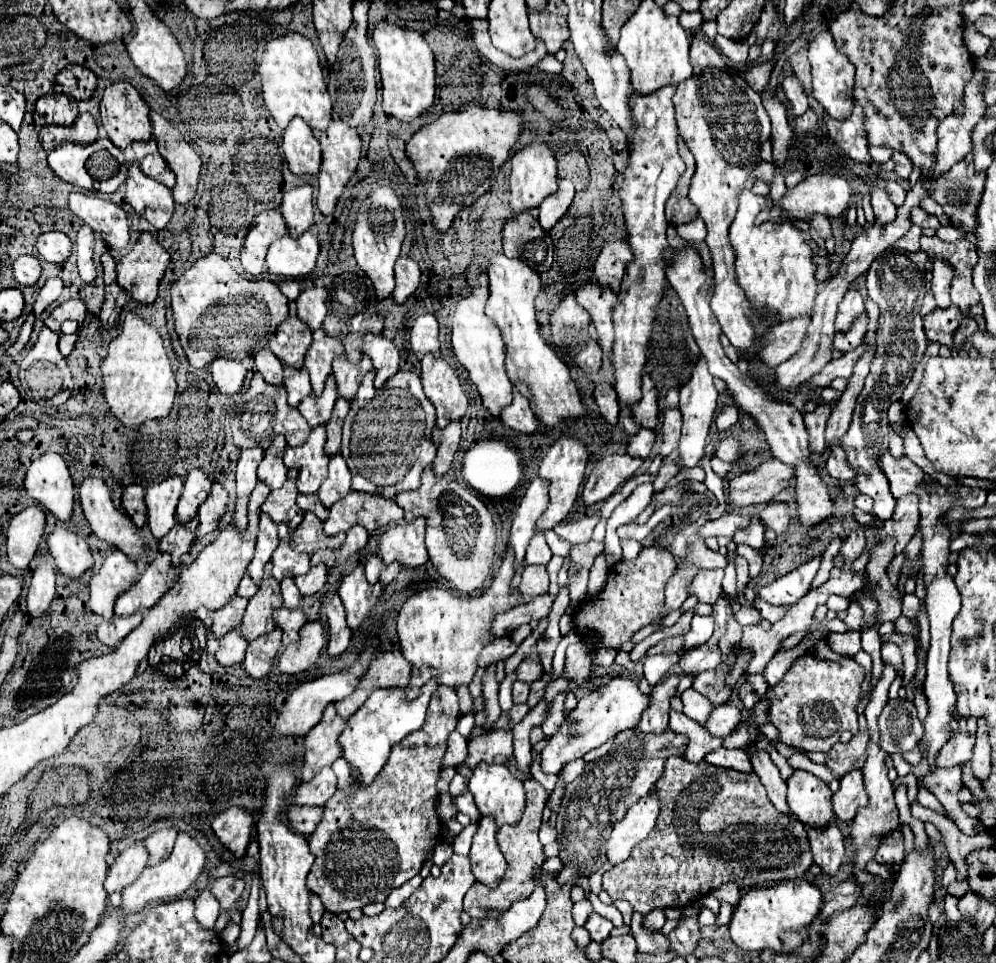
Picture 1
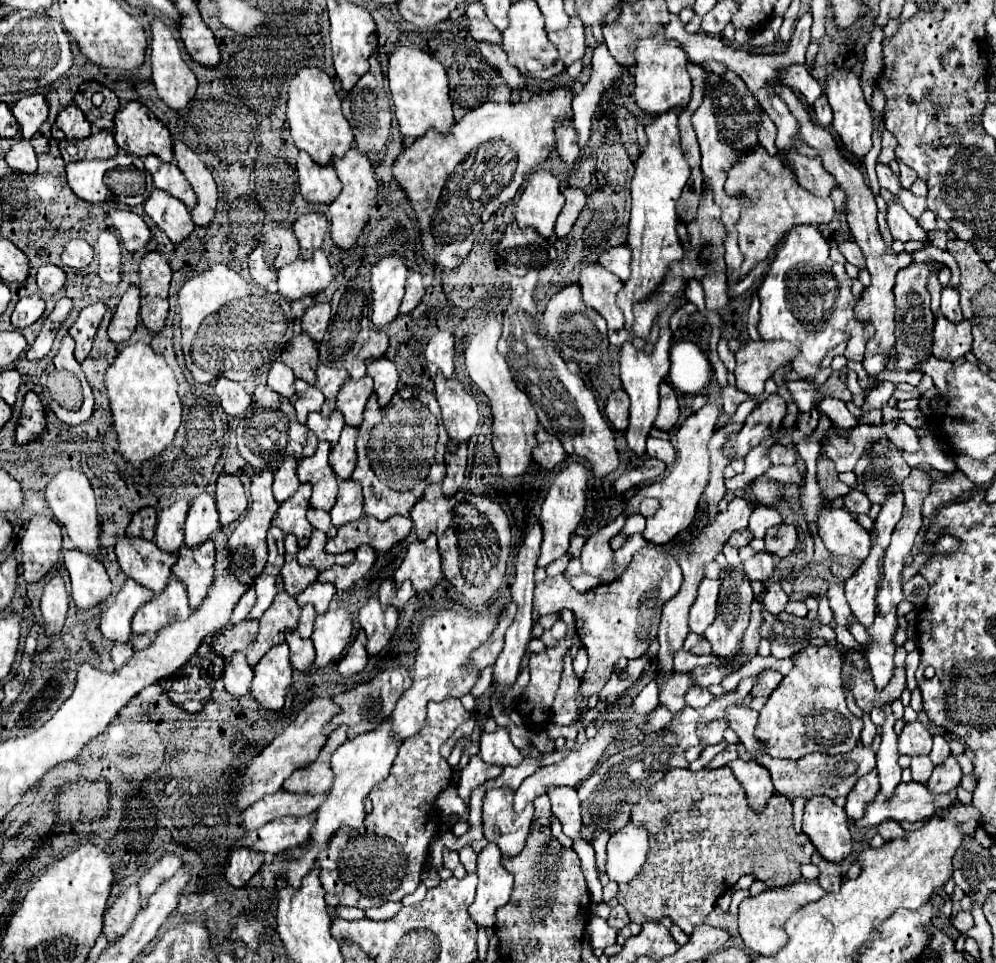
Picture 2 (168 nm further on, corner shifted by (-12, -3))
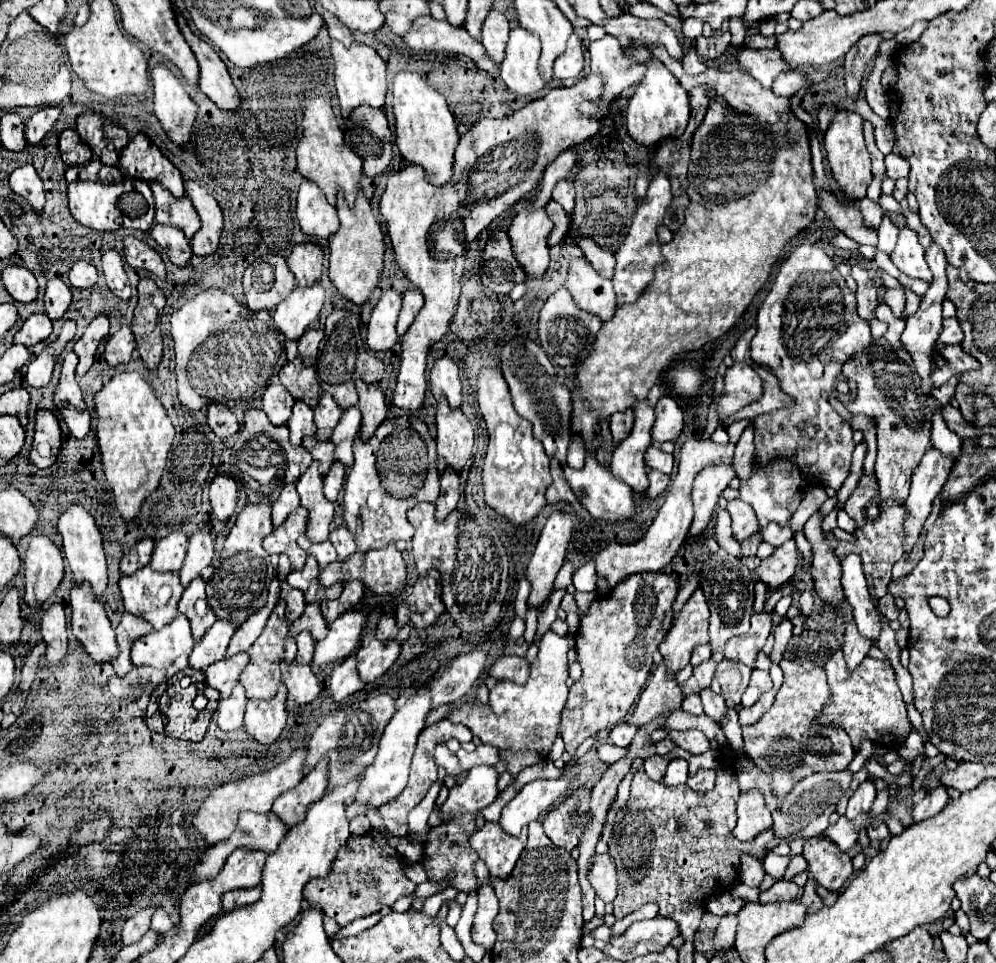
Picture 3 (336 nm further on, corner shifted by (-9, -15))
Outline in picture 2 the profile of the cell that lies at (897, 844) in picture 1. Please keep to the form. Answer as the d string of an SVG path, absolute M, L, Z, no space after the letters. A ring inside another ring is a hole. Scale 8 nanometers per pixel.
M884 820L884 824L880 824L878 826L878 832L880 832L880 836L886 840L886 842L890 842L890 840L894 840L894 838L904 838L904 830L900 828L900 824L898 822L892 822L892 820Z

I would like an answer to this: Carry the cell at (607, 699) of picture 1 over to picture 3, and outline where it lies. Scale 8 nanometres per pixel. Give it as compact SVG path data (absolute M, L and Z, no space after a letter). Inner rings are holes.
M567 778L533 780L525 784L521 792L507 806L503 806L499 818L501 828L507 834L517 836L521 828L547 814L557 800L563 800L569 794L569 786L571 782Z

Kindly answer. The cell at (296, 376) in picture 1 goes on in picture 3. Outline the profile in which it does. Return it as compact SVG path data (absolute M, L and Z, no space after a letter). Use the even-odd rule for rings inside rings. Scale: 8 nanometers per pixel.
M295 402L293 416L287 422L287 428L291 432L291 444L299 446L305 436L315 436L315 422L313 422L313 410L305 406L303 402Z

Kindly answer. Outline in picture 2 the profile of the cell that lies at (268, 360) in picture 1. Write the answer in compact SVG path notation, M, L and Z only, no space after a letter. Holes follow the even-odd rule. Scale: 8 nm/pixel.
M276 360L276 362L272 364L270 372L268 372L268 386L270 386L274 392L278 392L278 394L282 394L282 396L286 396L286 398L292 398L292 396L294 396L295 380L296 376L294 376L294 372L292 372L284 362L280 362L280 360Z

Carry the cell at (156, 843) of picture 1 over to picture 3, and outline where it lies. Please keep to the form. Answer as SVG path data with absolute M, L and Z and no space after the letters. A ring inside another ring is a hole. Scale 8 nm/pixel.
M145 908L145 910L137 912L133 918L129 918L129 920L125 922L123 932L121 932L121 942L123 942L123 946L141 940L141 936L149 930L149 922L151 922L153 912L155 912L155 908Z

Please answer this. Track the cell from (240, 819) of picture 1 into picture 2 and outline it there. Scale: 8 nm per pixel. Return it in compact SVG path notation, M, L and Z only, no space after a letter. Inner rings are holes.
M234 846L230 848L230 856L228 856L226 880L236 888L246 886L248 880L260 870L262 862L264 862L264 854L244 846Z

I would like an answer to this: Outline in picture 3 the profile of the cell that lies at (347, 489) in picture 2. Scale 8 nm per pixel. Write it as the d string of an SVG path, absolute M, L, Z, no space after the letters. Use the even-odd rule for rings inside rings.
M345 526L333 528L329 540L333 542L333 546L335 546L337 554L339 554L339 560L345 560L347 556L351 556L351 554L357 552L357 544L355 544L353 536L349 536L349 530Z

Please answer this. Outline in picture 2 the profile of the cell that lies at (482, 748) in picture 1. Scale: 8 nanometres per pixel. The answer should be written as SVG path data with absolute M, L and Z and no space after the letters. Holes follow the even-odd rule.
M474 754L468 762L466 768L462 768L462 776L458 780L458 794L462 796L462 800L468 804L468 798L470 798L470 792L472 788L476 788L478 784L490 780L490 778L496 778L502 774L502 766L492 766L488 762L484 762L480 758L480 754Z

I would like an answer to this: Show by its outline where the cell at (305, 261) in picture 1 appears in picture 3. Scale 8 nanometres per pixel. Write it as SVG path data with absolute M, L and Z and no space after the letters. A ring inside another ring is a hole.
M313 284L313 288L297 286L289 294L289 298L285 298L277 306L273 322L287 340L299 340L303 332L319 318L323 302L325 302L325 290L321 284Z

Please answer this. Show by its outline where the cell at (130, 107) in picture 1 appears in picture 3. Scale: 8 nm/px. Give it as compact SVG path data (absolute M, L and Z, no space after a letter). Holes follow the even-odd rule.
M137 134L121 152L119 160L127 176L143 182L159 182L175 198L185 196L185 186L179 170L161 154L161 150L143 134Z

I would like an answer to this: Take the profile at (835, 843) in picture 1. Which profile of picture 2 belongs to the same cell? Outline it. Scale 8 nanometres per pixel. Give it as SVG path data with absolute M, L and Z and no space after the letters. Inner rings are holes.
M818 852L812 854L812 864L816 864L820 868L820 876L818 876L818 884L826 890L826 892L838 892L842 886L842 876L844 876L844 862L828 862L826 858L822 858Z

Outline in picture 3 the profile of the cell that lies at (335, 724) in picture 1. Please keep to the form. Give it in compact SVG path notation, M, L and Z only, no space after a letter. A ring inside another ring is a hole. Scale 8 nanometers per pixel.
M327 758L319 760L317 766L297 784L297 788L281 794L275 802L271 812L287 826L293 828L301 820L305 820L305 812L311 804L321 800L327 788Z

